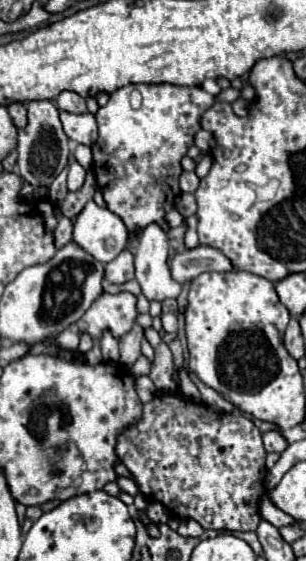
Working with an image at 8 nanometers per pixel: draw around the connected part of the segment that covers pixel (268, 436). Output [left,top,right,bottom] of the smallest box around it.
[262,430,288,452]

